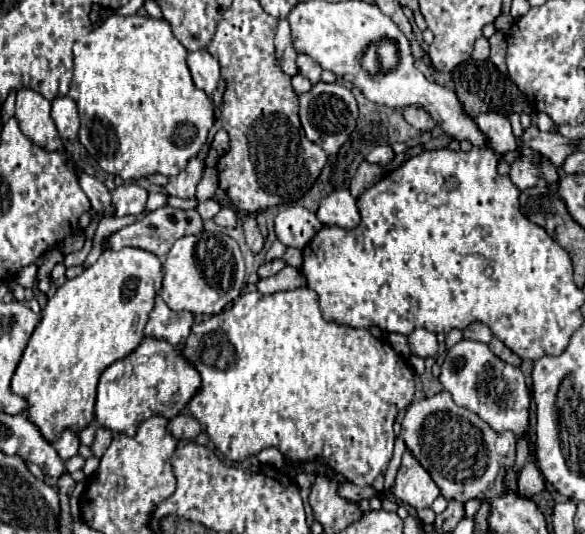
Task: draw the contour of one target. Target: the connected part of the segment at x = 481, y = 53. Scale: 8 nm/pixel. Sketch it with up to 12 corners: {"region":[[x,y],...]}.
{"region":[[485,36],[475,42],[473,58],[489,58],[489,40]]}

